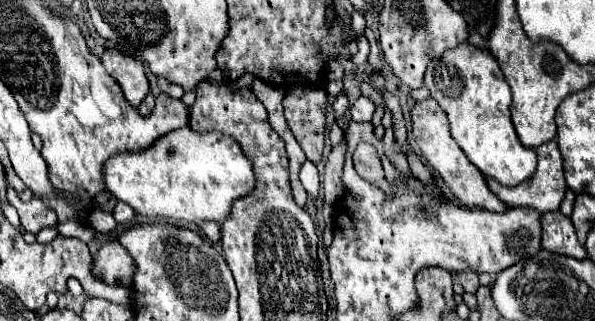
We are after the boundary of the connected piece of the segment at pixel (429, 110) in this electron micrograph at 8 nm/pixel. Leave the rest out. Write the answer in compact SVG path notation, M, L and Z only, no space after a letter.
M429 97L425 101L419 101L413 107L411 119L413 119L413 135L415 135L415 141L417 141L417 145L419 145L421 153L423 153L429 169L433 169L433 171L439 173L439 177L445 181L445 185L451 189L453 197L459 203L463 203L467 207L481 207L481 209L487 209L487 211L493 211L493 213L507 211L507 205L503 201L499 201L489 191L489 187L485 185L485 179L479 173L479 169L471 165L471 161L463 155L463 151L455 143L455 139L451 139L445 111L435 103L433 97Z

